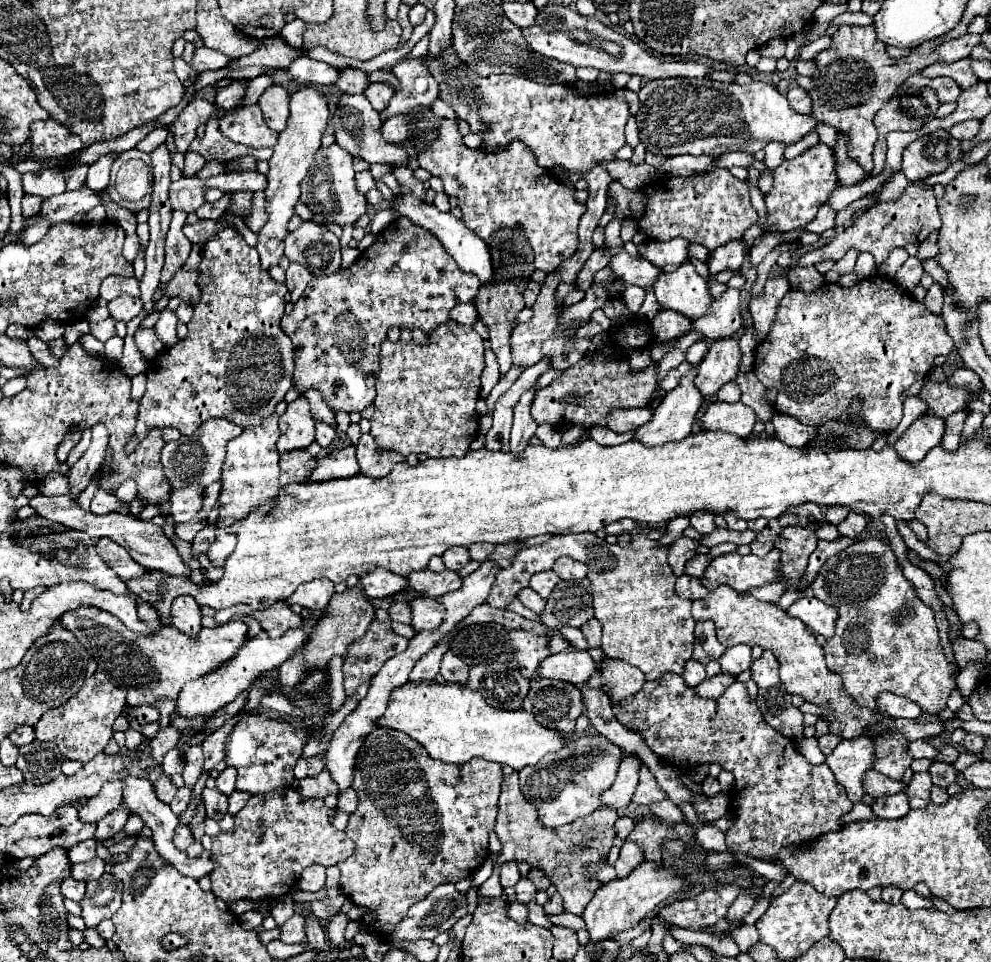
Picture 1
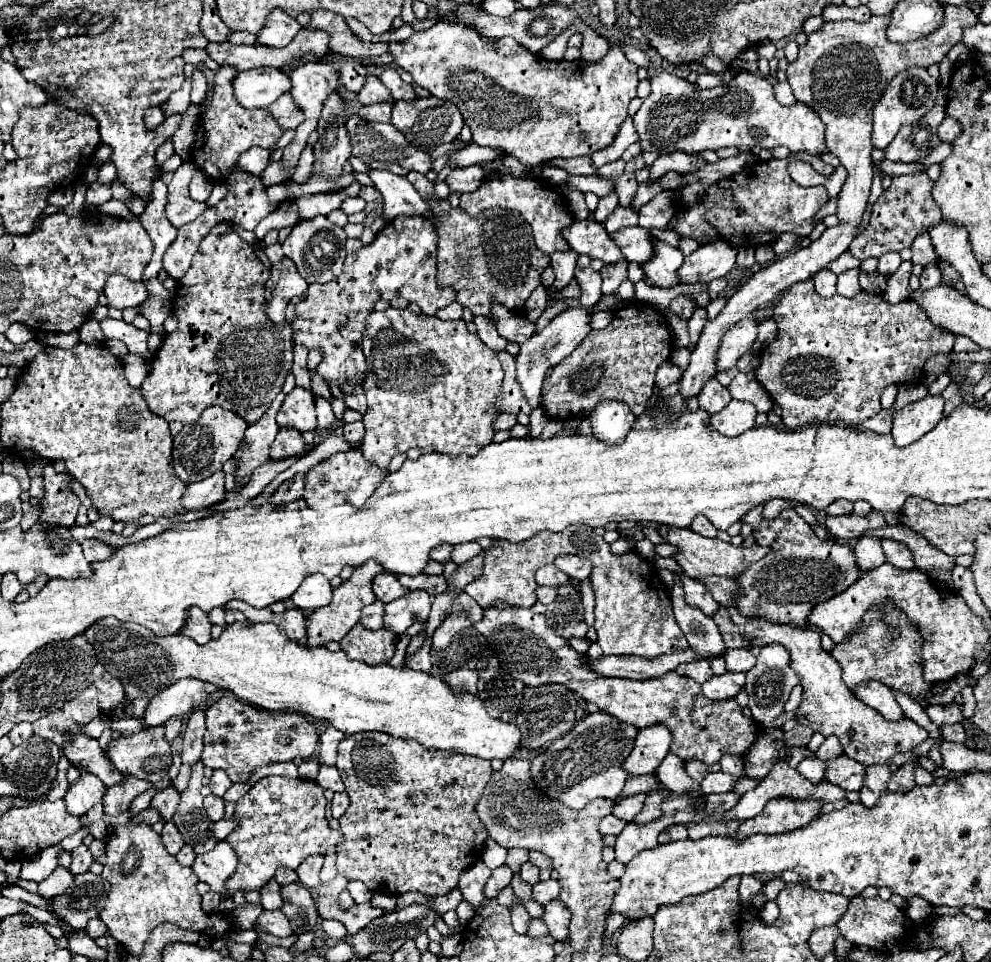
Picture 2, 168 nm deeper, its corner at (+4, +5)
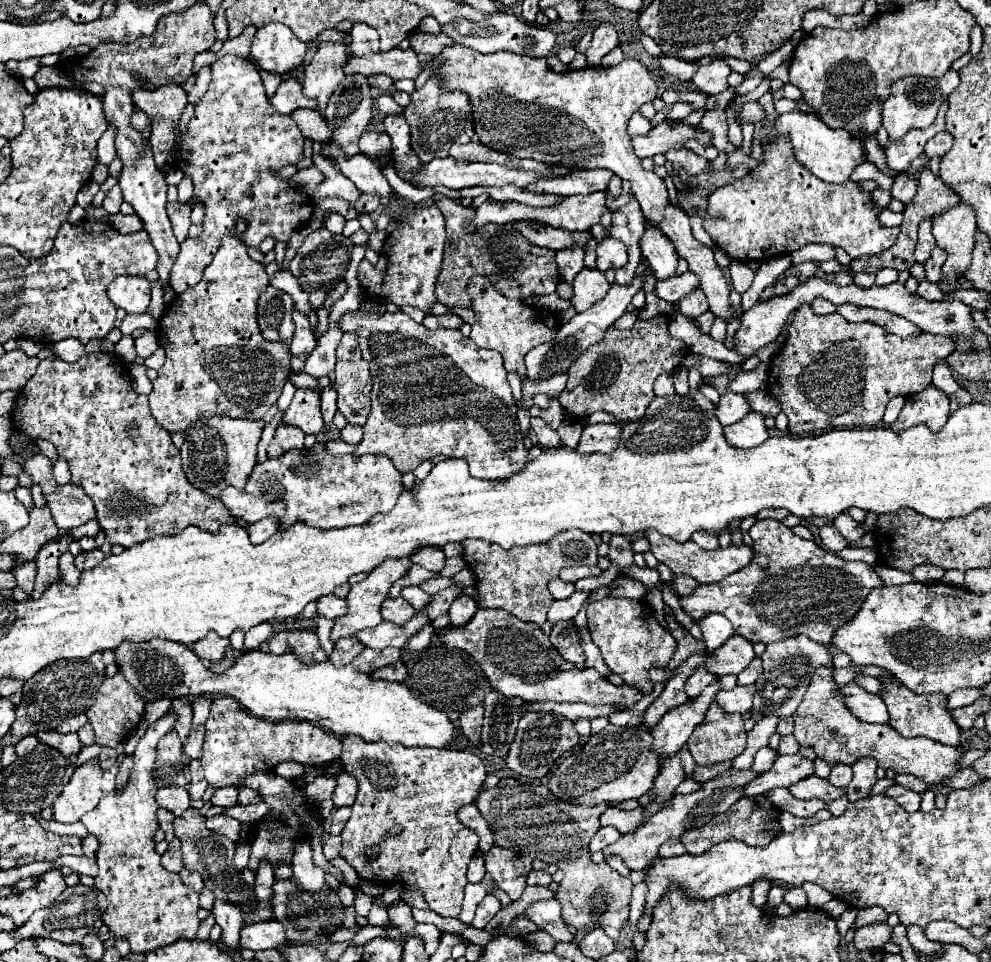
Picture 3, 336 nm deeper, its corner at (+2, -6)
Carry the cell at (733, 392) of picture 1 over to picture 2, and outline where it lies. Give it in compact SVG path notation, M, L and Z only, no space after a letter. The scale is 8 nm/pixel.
M712 377L712 379L708 381L708 385L702 387L702 393L698 395L700 409L706 411L706 413L716 413L716 411L724 409L730 401L732 401L732 397L730 397L728 387L720 385L716 377Z

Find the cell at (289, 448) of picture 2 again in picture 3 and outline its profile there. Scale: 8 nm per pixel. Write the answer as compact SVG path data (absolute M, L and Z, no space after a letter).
M280 422L274 434L274 440L268 444L268 456L276 458L288 452L290 448L304 448L304 432L300 432L300 428L296 426Z

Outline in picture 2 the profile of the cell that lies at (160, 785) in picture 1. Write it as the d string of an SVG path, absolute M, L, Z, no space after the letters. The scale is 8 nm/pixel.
M170 785L170 787L164 787L160 791L156 791L156 795L152 797L152 805L158 813L162 813L160 817L164 821L170 821L176 807L178 807L178 801L180 801L180 793Z

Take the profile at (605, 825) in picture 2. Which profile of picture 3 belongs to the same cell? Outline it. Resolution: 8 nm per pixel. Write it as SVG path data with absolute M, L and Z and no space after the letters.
M600 828L600 830L596 832L596 836L590 840L588 850L590 850L590 852L604 850L604 848L608 848L610 844L614 844L618 838L620 838L620 832L616 832L616 828Z

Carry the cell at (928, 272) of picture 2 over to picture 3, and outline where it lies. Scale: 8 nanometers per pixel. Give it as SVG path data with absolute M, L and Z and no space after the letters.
M936 246L936 250L932 252L932 256L928 258L928 262L924 264L926 268L926 280L928 282L936 282L940 280L940 268L944 264L944 252L940 252L940 248Z

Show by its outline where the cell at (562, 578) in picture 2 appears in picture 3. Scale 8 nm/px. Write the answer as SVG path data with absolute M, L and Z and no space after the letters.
M556 578L556 580L552 580L550 582L550 594L554 596L554 600L564 600L564 598L568 598L568 596L572 596L574 594L574 584L568 584L568 582L562 582L560 578Z

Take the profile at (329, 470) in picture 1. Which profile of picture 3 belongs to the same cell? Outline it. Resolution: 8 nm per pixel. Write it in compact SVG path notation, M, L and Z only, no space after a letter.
M264 518L256 524L250 524L246 530L248 530L252 544L262 544L264 540L268 540L278 530L278 520L276 518Z

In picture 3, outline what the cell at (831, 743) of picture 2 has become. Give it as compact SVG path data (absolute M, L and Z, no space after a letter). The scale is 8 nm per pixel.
M838 764L832 768L832 774L828 778L828 782L836 788L846 788L852 780L852 768L850 766L844 766L844 764Z

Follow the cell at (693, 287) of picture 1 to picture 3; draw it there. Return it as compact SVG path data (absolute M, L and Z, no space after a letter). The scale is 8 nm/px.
M646 228L644 236L640 238L640 250L642 250L642 256L648 260L650 268L656 272L658 280L664 280L676 274L678 254L674 250L674 244L660 230Z

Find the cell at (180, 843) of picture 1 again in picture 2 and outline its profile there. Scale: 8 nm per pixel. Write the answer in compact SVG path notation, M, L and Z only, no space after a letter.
M172 821L164 823L164 831L162 831L162 841L164 841L164 847L170 855L176 855L182 847L184 847L184 841L182 841L182 835L178 833L176 825Z

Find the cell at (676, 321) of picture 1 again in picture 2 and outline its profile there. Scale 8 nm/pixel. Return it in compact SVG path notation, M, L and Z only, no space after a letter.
M676 297L670 303L670 311L682 319L690 319L690 315L694 313L694 303L688 297Z

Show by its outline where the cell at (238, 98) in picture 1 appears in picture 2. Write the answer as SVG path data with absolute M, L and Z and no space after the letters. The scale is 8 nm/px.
M250 69L234 79L234 97L246 109L264 109L286 91L290 91L290 79L280 69Z

